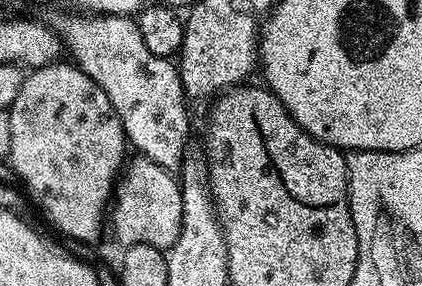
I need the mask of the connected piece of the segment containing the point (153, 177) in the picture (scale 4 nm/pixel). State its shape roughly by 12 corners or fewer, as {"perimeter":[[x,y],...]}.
{"perimeter":[[126,162],[109,206],[120,246],[166,251],[183,214],[172,170]]}

